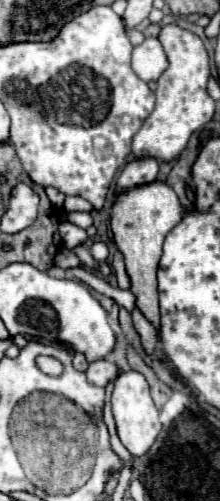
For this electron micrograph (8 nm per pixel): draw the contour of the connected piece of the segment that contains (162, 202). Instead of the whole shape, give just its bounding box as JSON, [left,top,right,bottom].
[112,182,182,332]

